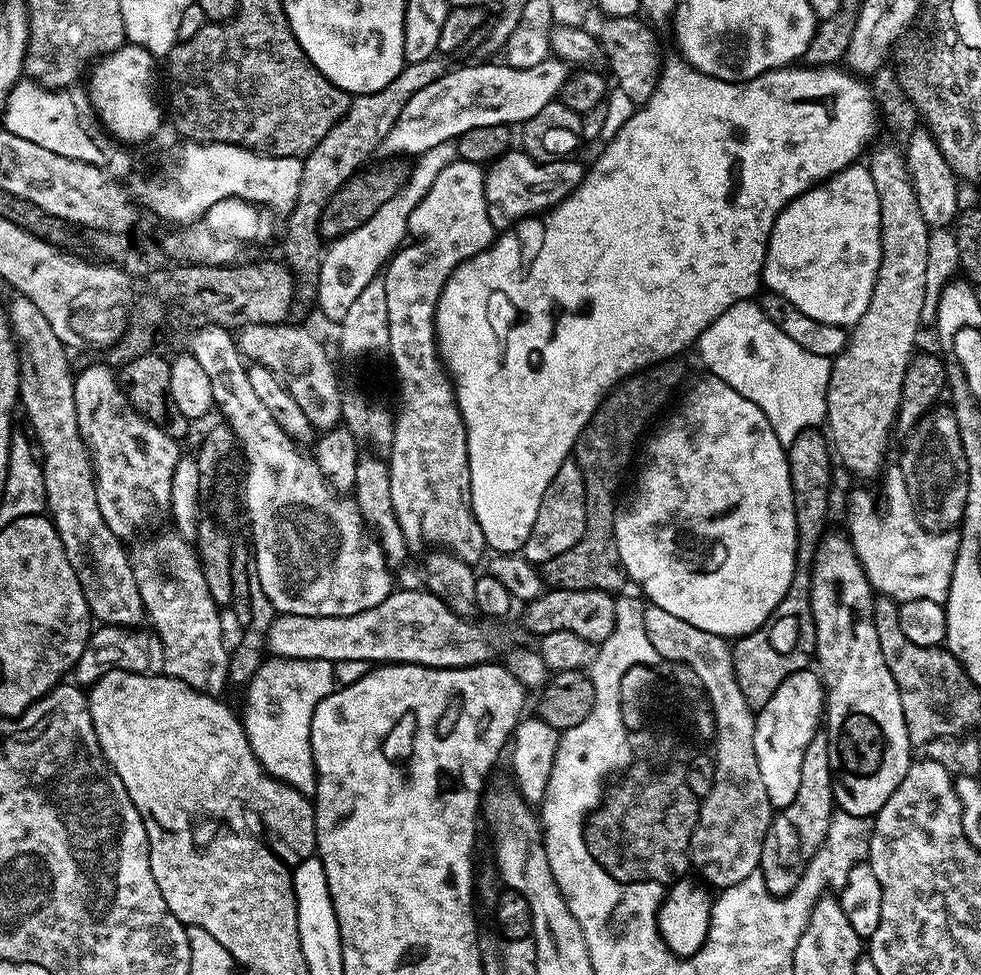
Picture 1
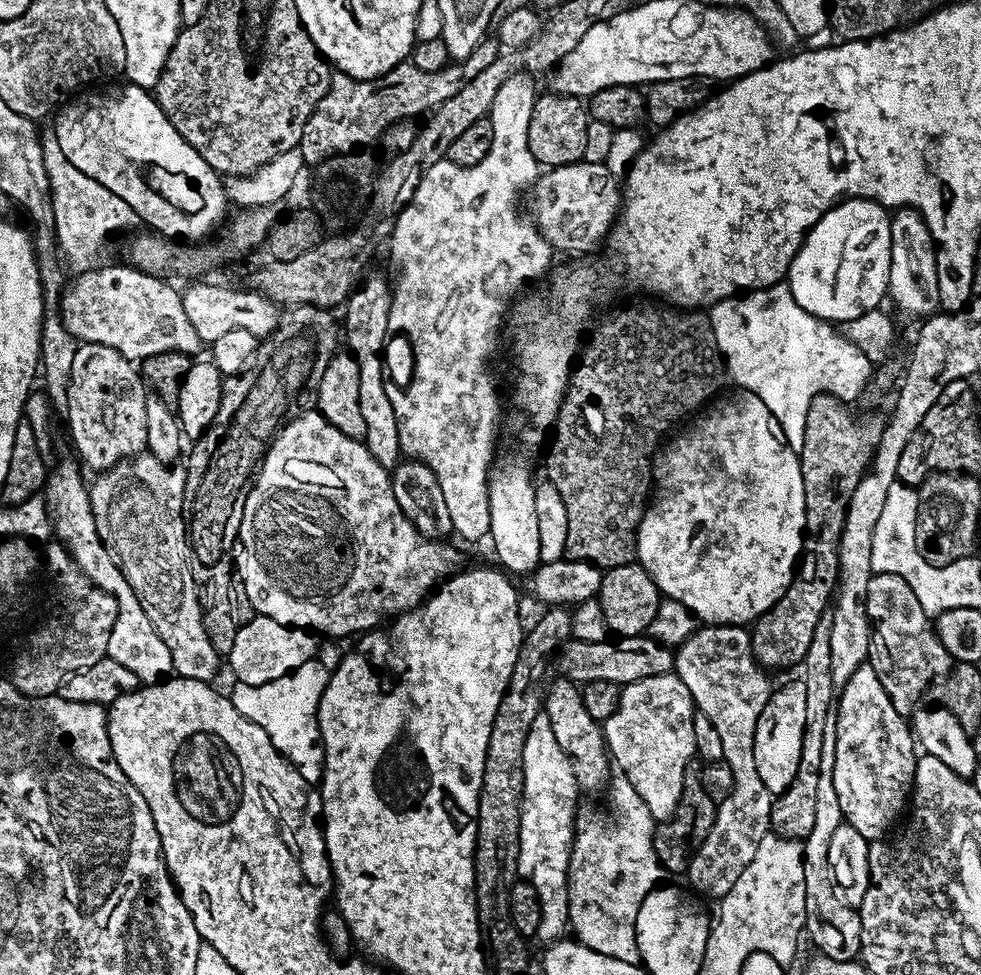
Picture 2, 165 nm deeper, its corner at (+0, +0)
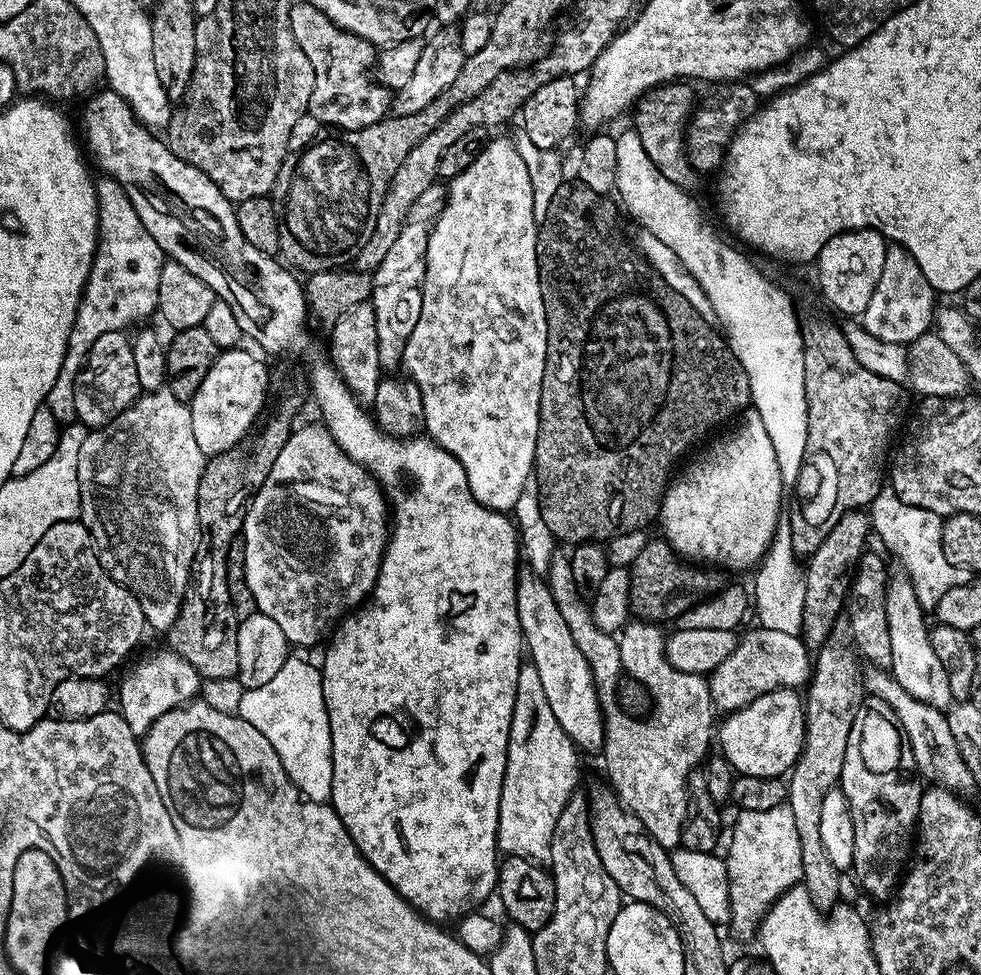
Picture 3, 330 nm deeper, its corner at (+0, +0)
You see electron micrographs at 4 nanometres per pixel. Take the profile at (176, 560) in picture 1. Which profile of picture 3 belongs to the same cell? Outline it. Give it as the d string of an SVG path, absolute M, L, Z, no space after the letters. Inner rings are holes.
M166 386L157 392L141 395L140 399L130 405L118 418L114 418L105 426L89 431L86 442L78 450L78 486L80 487L80 514L79 519L88 527L96 552L100 556L100 565L104 567L109 576L113 576L119 584L123 584L136 595L137 602L142 606L147 627L157 628L167 633L180 616L180 605L185 603L186 593L190 588L190 577L194 571L196 559L196 545L200 539L200 523L198 522L198 482L202 478L202 470L206 463L204 451L194 439L194 426L192 425L192 409L187 403L174 398L172 391Z

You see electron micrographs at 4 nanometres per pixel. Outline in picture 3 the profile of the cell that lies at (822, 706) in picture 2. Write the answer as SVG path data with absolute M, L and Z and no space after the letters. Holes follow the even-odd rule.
M864 510L848 512L842 518L838 518L838 526L834 526L834 530L826 534L822 546L818 546L818 550L812 556L807 557L804 568L806 598L804 599L800 636L810 650L819 650L833 635L832 627L835 626L840 614L842 616L850 599L852 580L856 576L860 557L869 547L868 536L870 537L869 513Z

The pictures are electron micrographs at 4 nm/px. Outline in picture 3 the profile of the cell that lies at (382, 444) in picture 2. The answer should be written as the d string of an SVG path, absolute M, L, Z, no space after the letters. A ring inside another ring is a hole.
M437 182L430 186L430 190L418 194L418 198L414 198L414 206L410 206L408 219L404 221L404 225L398 230L398 238L394 238L394 246L390 246L390 250L386 253L386 258L382 258L382 262L371 273L372 277L372 295L370 303L374 314L376 315L376 326L378 328L378 354L380 355L381 365L388 366L401 359L402 352L392 341L390 336L392 332L392 324L388 319L396 316L400 312L400 307L407 302L408 296L404 291L407 290L408 284L423 285L424 275L426 274L426 246L428 245L428 234L430 225L438 219L440 211L444 209L444 198L446 188L443 183Z

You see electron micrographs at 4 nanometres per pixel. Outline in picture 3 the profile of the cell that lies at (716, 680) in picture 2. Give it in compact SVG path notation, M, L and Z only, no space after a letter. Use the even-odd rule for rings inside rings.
M753 626L745 636L737 639L734 654L730 654L730 658L726 658L726 662L722 662L722 666L718 666L707 677L708 689L715 711L727 714L748 708L750 702L762 698L762 694L770 694L779 688L807 685L813 669L810 649L800 636Z

